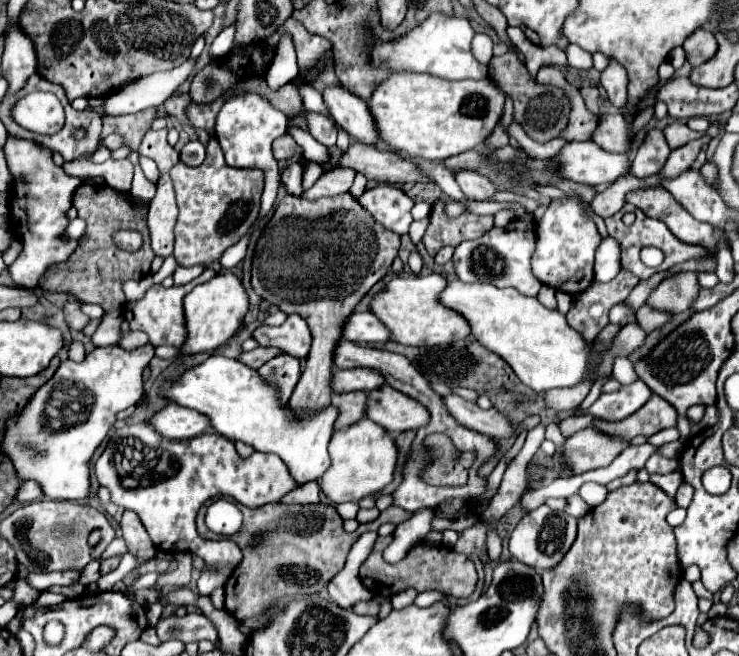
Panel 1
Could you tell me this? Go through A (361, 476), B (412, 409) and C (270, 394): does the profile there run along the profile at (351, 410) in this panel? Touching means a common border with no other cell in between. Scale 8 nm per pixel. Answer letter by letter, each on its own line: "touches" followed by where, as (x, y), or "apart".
A: touches (350, 424)
B: touches (366, 405)
C: touches (338, 414)

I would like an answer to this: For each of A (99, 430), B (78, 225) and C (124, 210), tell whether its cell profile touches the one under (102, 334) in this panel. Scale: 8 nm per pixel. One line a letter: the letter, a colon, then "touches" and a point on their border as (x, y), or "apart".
A: touches (108, 345)
B: apart
C: touches (113, 310)

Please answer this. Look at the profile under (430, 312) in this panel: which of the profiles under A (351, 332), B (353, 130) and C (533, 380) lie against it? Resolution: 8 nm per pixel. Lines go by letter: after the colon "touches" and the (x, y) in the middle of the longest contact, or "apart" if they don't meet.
A: touches (384, 325)
B: apart
C: touches (453, 308)

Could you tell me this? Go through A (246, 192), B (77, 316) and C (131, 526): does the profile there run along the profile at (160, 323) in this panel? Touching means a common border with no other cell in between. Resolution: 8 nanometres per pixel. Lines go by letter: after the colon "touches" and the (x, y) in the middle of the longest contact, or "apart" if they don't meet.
A: touches (212, 269)
B: apart
C: apart

